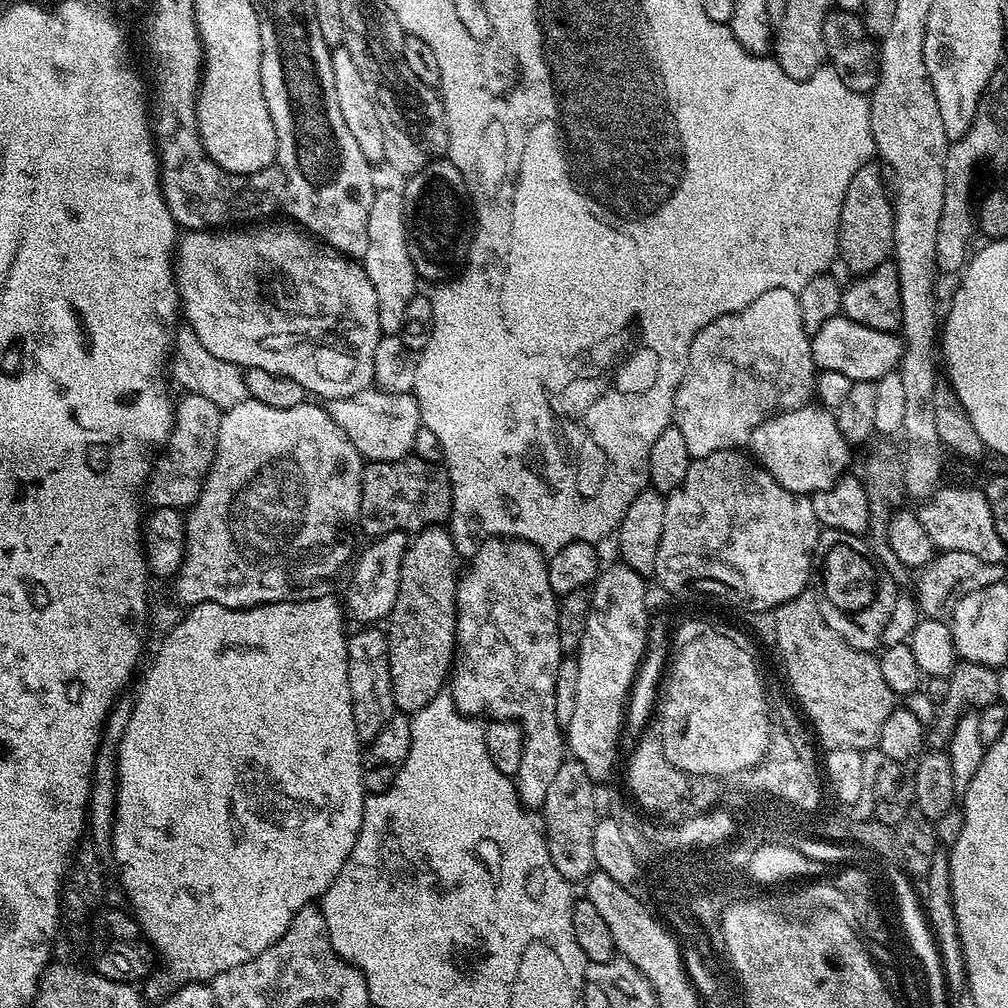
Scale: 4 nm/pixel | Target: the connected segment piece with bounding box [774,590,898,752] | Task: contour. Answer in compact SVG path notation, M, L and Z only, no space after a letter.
M805 590L801 592L800 595L790 598L786 603L781 604L779 608L775 609L774 613L777 622L775 651L781 656L787 657L788 670L791 672L792 682L796 685L800 699L804 700L804 704L807 704L809 712L812 713L813 720L816 720L816 739L823 749L858 750L859 752L864 752L868 748L875 748L879 745L880 731L886 722L886 718L890 718L893 708L897 707L898 696L890 690L885 679L882 678L882 666L880 665L879 659L877 659L872 652L863 652L862 650L854 649L853 646L848 645L843 638L839 637L838 634L826 624L826 619L822 616L822 610L820 609L819 599L817 599L815 595L812 597L810 593L811 591Z

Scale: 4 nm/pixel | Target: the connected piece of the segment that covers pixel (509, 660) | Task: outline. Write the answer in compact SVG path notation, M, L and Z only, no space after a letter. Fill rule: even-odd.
M493 538L485 540L477 547L476 553L467 561L468 569L459 573L456 581L456 651L458 655L454 660L454 667L450 673L450 695L456 704L456 709L464 716L473 718L488 718L492 720L515 720L524 732L524 749L522 750L522 766L518 766L518 774L514 777L516 795L525 809L543 809L546 802L546 793L550 782L558 774L558 766L562 766L566 759L566 736L562 731L558 720L555 718L555 678L562 659L560 647L560 635L558 634L558 618L560 617L560 605L556 591L550 586L548 577L548 560L545 553L541 552L534 544L527 540L514 540L511 538L501 542Z

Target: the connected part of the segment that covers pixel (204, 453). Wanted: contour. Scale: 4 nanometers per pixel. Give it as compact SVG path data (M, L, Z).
M193 392L183 397L185 400L175 405L176 421L168 435L168 443L163 449L164 457L157 459L154 471L148 478L146 496L153 500L156 508L179 508L187 510L200 496L204 480L216 457L218 446L218 426L222 410L214 402Z

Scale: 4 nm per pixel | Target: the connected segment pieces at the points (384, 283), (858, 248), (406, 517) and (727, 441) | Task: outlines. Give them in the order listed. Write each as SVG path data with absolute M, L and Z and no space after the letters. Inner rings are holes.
M381 187L374 194L374 202L370 205L370 222L366 222L366 254L362 263L370 278L370 286L374 286L374 295L378 298L378 326L385 337L399 337L402 330L402 317L410 298L418 295L418 277L414 270L414 262L408 249L408 235L404 225L404 193L399 187Z
M869 162L850 178L846 198L842 202L840 215L839 259L844 259L853 277L865 276L870 270L882 266L892 256L892 227L896 221L893 201L884 193L884 176L881 165Z
M409 454L394 462L365 463L360 474L358 525L368 538L391 532L415 534L435 524L444 524L452 514L452 483L439 463Z
M785 288L766 290L766 294L754 298L748 308L719 316L698 330L690 346L688 368L674 398L674 426L682 430L686 450L690 450L694 458L743 449L762 422L780 412L800 408L813 399L817 371L812 357L812 341L803 326L797 293Z

